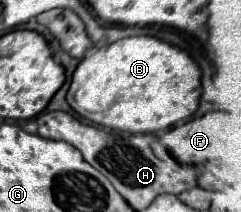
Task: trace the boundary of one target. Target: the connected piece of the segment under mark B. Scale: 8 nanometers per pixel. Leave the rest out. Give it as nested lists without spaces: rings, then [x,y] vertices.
[[[138,35],[120,39],[116,43],[110,43],[108,47],[100,47],[90,57],[86,55],[72,75],[66,101],[80,117],[96,125],[124,133],[156,133],[190,119],[200,105],[200,95],[202,71],[188,51],[156,37]]]

